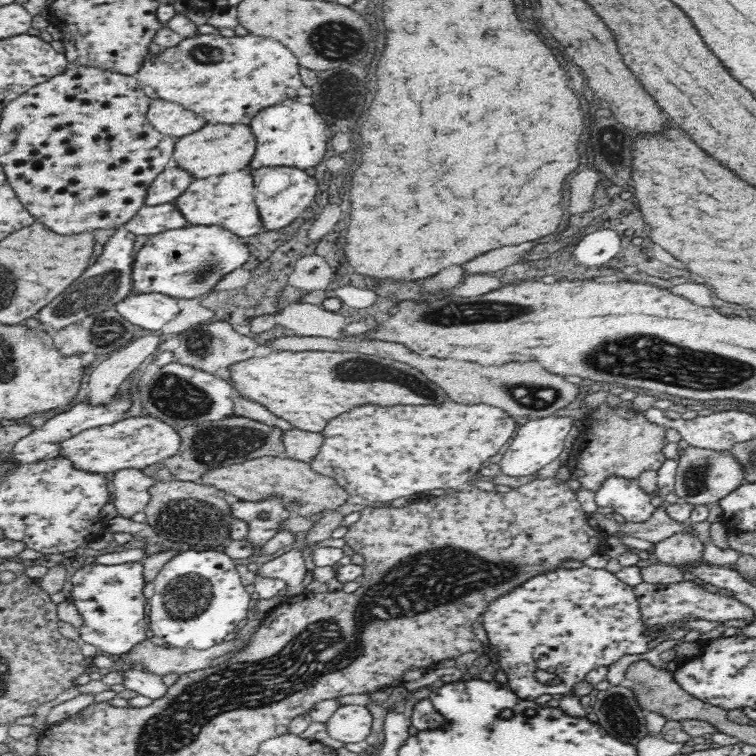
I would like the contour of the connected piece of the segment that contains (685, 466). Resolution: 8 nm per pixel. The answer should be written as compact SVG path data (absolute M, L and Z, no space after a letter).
M692 448L678 457L678 468L676 474L674 493L680 501L694 506L718 505L728 494L732 494L736 488L745 482L742 467L730 452L714 452L703 448Z

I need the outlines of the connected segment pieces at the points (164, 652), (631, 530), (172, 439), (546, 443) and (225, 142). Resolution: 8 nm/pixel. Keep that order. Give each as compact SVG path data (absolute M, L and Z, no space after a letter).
M246 634L240 641L220 642L204 650L164 647L154 644L146 638L127 652L127 658L136 668L142 669L150 675L160 677L167 674L182 675L208 667L214 658L240 647L246 639L249 643L251 638L252 636L249 637Z
M664 508L656 509L648 522L627 522L623 526L623 530L629 536L649 540L654 544L658 544L674 534L691 534L698 538L698 530L694 527L694 523L690 520L679 521L670 517Z
M126 416L115 424L106 424L84 430L60 443L57 458L71 462L72 468L109 476L123 468L144 470L148 466L163 462L174 456L180 446L177 428L170 427L154 417L131 418Z
M554 416L537 420L530 419L522 428L516 430L513 442L499 462L501 472L508 476L535 474L540 468L544 468L546 464L550 464L552 460L556 460L564 452L564 444L566 444L564 440L566 440L568 431L573 424L572 419L555 418Z
M206 123L200 130L181 136L175 141L172 165L189 172L194 179L226 174L230 170L242 170L252 160L256 139L249 126L244 124Z

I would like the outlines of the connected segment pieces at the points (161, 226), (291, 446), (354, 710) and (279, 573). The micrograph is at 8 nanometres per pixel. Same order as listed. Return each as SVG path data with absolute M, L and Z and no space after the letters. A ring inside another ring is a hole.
M173 204L144 206L125 224L125 229L136 236L155 235L164 231L188 226L186 219Z
M297 429L286 430L281 434L281 442L284 445L286 456L308 464L315 458L322 439L323 436L320 433Z
M348 700L327 720L327 732L338 742L364 743L370 736L373 712Z
M290 550L283 556L278 556L273 560L264 562L255 570L255 576L259 578L276 578L286 581L286 594L289 596L297 595L302 592L301 580L307 571L304 567L301 551ZM287 585L290 587L288 588Z

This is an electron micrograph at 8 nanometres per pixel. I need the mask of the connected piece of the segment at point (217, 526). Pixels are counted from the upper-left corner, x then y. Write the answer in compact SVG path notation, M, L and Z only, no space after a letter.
M172 478L170 481L158 481L150 487L150 502L144 510L147 516L147 524L153 527L156 534L166 540L172 540L192 546L192 548L214 548L223 550L228 543L232 541L230 537L230 524L232 524L234 515L232 515L231 506L226 503L226 494L212 485L206 485L204 482L181 481Z

